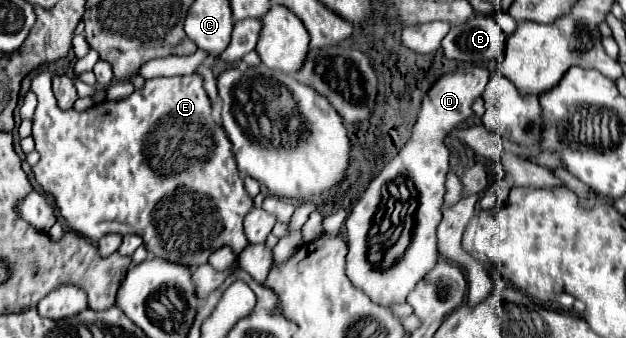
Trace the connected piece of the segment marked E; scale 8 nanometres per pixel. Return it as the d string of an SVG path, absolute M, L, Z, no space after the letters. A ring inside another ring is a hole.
M40 72L30 82L30 90L38 96L38 106L36 106L34 116L32 116L32 138L34 138L36 150L40 154L40 160L38 160L36 166L32 166L32 172L34 172L36 182L42 186L42 190L46 194L54 196L56 206L58 206L58 210L60 210L60 214L66 220L70 230L78 232L80 236L86 236L92 242L98 242L102 236L106 236L110 232L138 234L138 236L142 236L144 246L152 256L170 260L174 264L182 264L186 268L194 268L194 266L200 266L200 264L208 262L208 252L214 252L214 250L218 250L222 246L230 246L238 254L248 244L248 238L244 236L242 220L244 220L244 216L250 212L250 208L254 204L252 204L252 198L248 196L248 192L244 188L242 178L240 178L240 172L238 172L238 166L236 166L236 160L234 160L234 154L232 154L230 140L228 140L224 128L218 126L212 120L212 104L210 104L210 98L208 98L208 94L206 94L206 90L202 86L202 78L198 74L170 76L170 78L160 76L160 78L146 80L146 84L140 90L136 90L134 94L130 94L128 98L116 100L116 102L104 100L104 102L94 104L92 108L88 108L88 110L84 110L80 114L76 110L60 110L58 108L56 98L52 94L50 78L52 78L50 72ZM180 166L190 166L190 168L178 172Z

